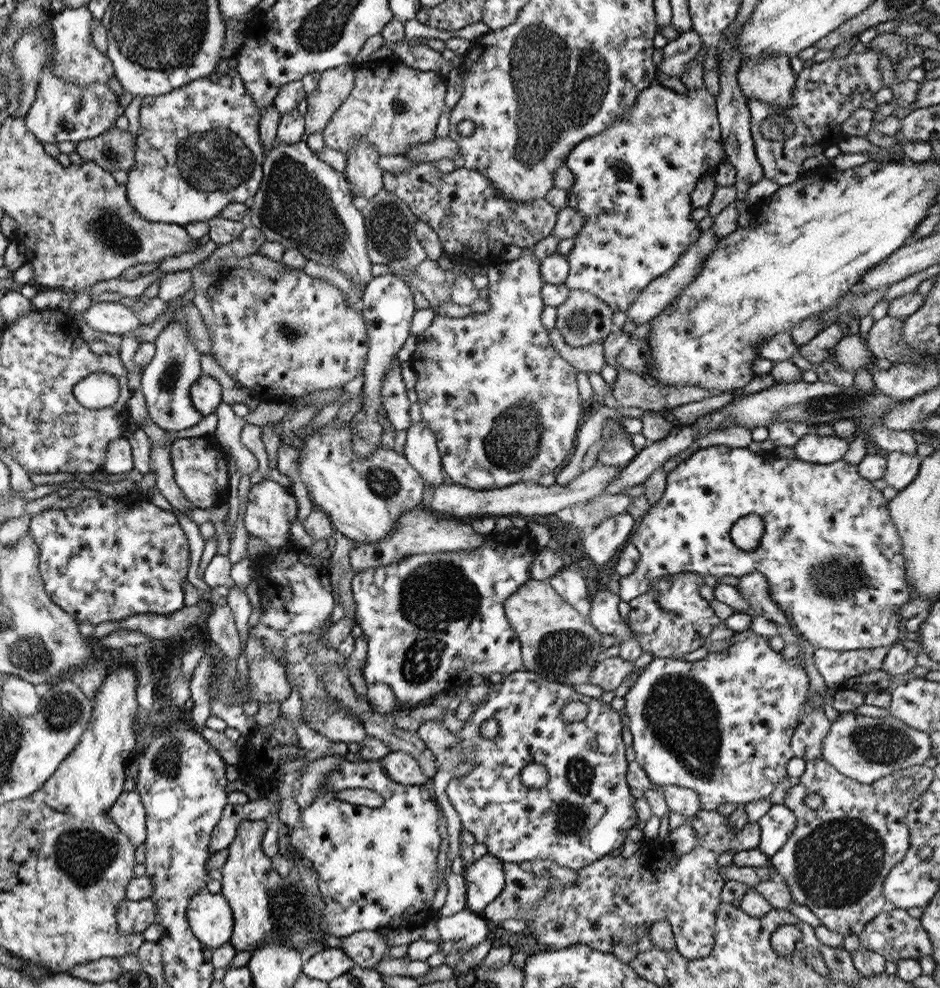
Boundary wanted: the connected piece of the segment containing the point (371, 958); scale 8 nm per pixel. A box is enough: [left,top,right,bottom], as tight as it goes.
[338,931,388,969]

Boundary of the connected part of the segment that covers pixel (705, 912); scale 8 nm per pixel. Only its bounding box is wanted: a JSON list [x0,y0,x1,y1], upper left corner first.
[521,808,760,960]

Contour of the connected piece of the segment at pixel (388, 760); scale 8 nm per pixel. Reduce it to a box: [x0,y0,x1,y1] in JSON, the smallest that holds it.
[379,752,425,788]

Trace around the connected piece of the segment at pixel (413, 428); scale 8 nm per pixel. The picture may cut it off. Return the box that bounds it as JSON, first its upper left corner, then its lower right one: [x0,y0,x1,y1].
[403,422,443,487]

